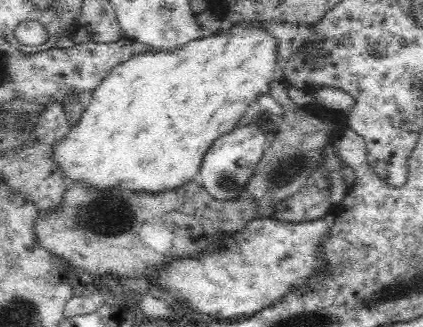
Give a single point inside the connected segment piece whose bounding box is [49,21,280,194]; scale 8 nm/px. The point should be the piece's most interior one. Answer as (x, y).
(150, 121)

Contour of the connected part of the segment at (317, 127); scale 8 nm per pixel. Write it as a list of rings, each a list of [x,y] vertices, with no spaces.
[[[302,107],[294,108],[290,112],[284,112],[282,118],[278,118],[278,135],[269,140],[263,156],[258,162],[258,168],[252,176],[252,180],[246,184],[248,198],[258,203],[258,217],[270,217],[274,214],[274,206],[286,197],[298,192],[309,176],[317,170],[317,162],[321,150],[328,144],[332,130],[330,122],[320,121]]]

